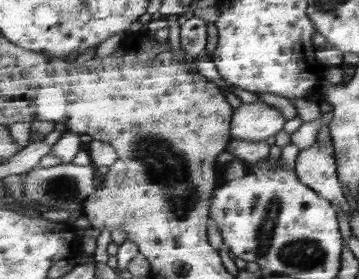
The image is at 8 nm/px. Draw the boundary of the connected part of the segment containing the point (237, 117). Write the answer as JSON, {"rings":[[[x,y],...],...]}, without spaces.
{"rings":[[[241,102],[234,110],[231,138],[237,141],[265,142],[285,126],[280,110],[264,102]]]}

